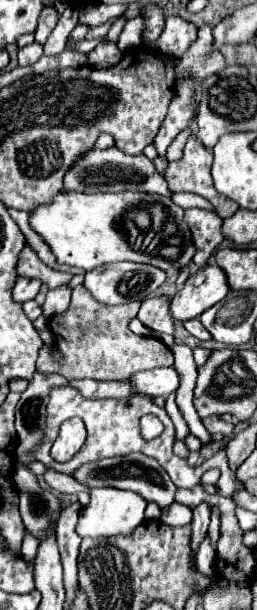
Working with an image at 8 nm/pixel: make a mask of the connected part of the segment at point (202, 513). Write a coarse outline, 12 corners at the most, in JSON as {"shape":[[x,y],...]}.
{"shape":[[207,504],[193,510],[191,522],[191,564],[195,566],[195,550],[207,538],[211,510]]}

